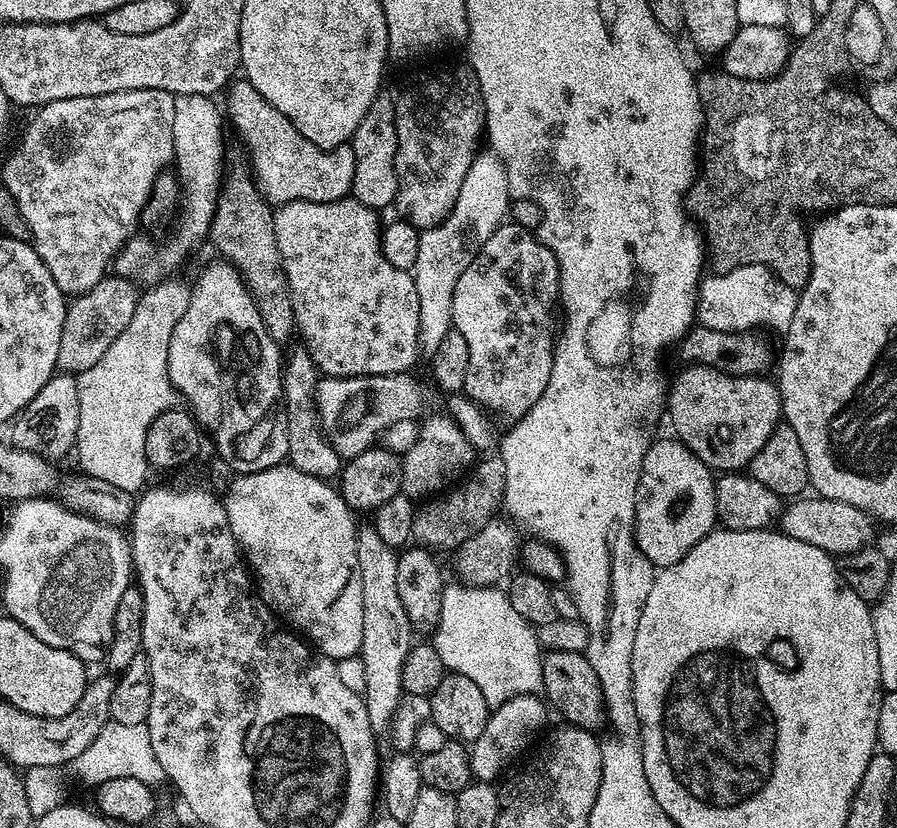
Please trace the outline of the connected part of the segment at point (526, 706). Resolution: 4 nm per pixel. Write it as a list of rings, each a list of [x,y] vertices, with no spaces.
[[[519,695],[497,705],[489,713],[485,729],[471,743],[469,760],[473,777],[476,780],[495,781],[496,776],[529,746],[546,720],[546,710],[547,705],[539,695]]]

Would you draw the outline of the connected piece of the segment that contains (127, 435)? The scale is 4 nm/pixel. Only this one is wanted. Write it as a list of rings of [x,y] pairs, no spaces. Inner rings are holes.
[[[171,276],[160,284],[145,289],[135,306],[134,315],[127,329],[111,344],[110,350],[90,370],[76,376],[78,390],[78,430],[74,456],[80,459],[79,471],[85,476],[98,478],[112,486],[133,494],[139,493],[146,484],[150,465],[146,458],[146,430],[155,418],[168,409],[179,405],[180,395],[169,378],[170,337],[175,326],[189,306],[191,285],[180,276]]]

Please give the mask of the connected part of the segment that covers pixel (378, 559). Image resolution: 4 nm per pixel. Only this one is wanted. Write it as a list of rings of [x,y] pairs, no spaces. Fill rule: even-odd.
[[[372,526],[357,531],[356,549],[358,570],[362,574],[362,646],[358,655],[366,666],[364,705],[373,732],[383,734],[391,729],[392,720],[399,710],[404,692],[402,666],[414,647],[414,629],[402,606],[402,598],[398,598],[397,549],[386,546]]]

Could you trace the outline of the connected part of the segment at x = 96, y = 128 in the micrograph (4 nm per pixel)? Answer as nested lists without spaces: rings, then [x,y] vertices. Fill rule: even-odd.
[[[126,90],[90,98],[62,98],[58,102],[41,104],[35,109],[36,117],[29,122],[28,129],[25,130],[24,137],[20,140],[20,145],[9,154],[8,161],[4,164],[2,182],[8,193],[16,199],[16,204],[24,215],[24,221],[28,224],[30,240],[36,253],[42,258],[46,270],[50,270],[54,282],[58,282],[58,286],[65,294],[85,292],[93,288],[98,281],[103,280],[120,249],[137,231],[136,223],[139,222],[140,216],[142,220],[145,215],[154,182],[174,160],[175,101],[176,97],[166,90]]]

